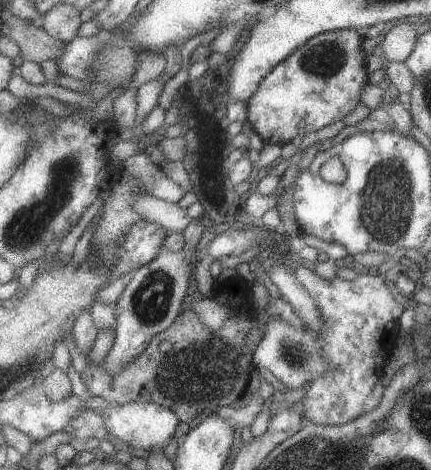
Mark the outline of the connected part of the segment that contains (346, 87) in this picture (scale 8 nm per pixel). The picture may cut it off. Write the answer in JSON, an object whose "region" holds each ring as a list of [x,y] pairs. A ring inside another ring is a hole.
{"region":[[[341,29],[322,32],[305,40],[287,58],[271,69],[259,82],[258,89],[246,100],[246,120],[251,128],[269,144],[282,145],[295,138],[301,129],[309,139],[319,128],[342,120],[357,104],[361,88],[367,82],[365,54],[361,48],[361,34],[357,29]]]}

